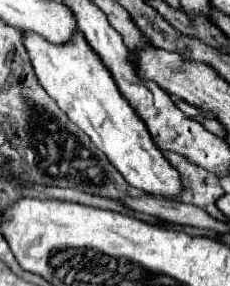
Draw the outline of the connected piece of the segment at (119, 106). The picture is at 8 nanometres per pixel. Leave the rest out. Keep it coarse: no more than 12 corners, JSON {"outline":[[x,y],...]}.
{"outline":[[24,30],[36,78],[130,186],[184,188],[80,32]]}

